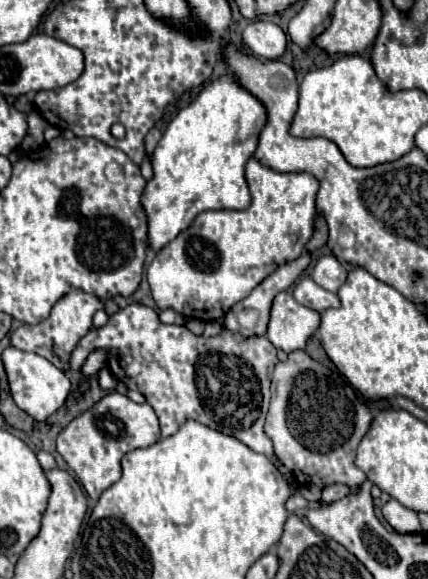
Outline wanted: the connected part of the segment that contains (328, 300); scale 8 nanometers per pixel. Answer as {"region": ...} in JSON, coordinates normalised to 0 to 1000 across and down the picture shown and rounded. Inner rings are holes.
{"region":[[[708,478],[694,492],[689,492],[689,516],[722,530],[736,534],[745,541],[755,541],[759,534],[787,530],[792,527],[792,513],[773,503],[759,503],[755,496],[745,496],[727,478]]]}

